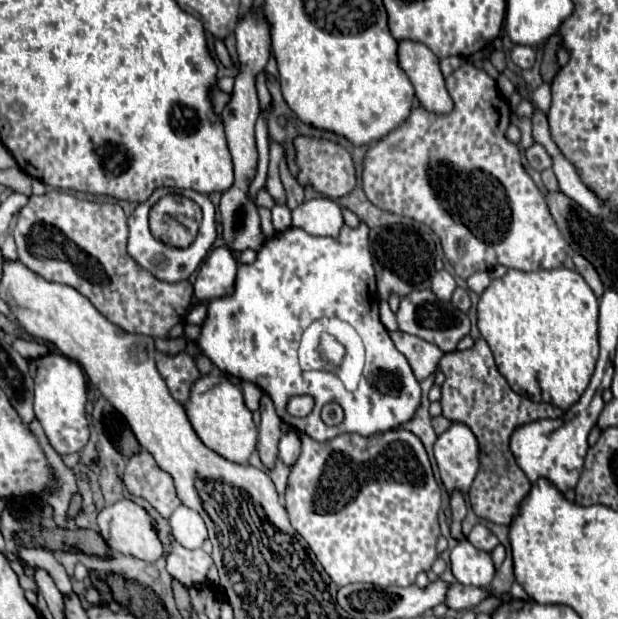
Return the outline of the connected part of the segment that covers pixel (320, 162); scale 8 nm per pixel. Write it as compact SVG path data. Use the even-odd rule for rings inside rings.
M296 136L294 138L294 148L296 148L296 164L298 164L298 182L302 186L310 184L316 192L320 192L326 198L342 198L350 194L356 186L356 168L350 152L326 138L312 138L312 136Z

